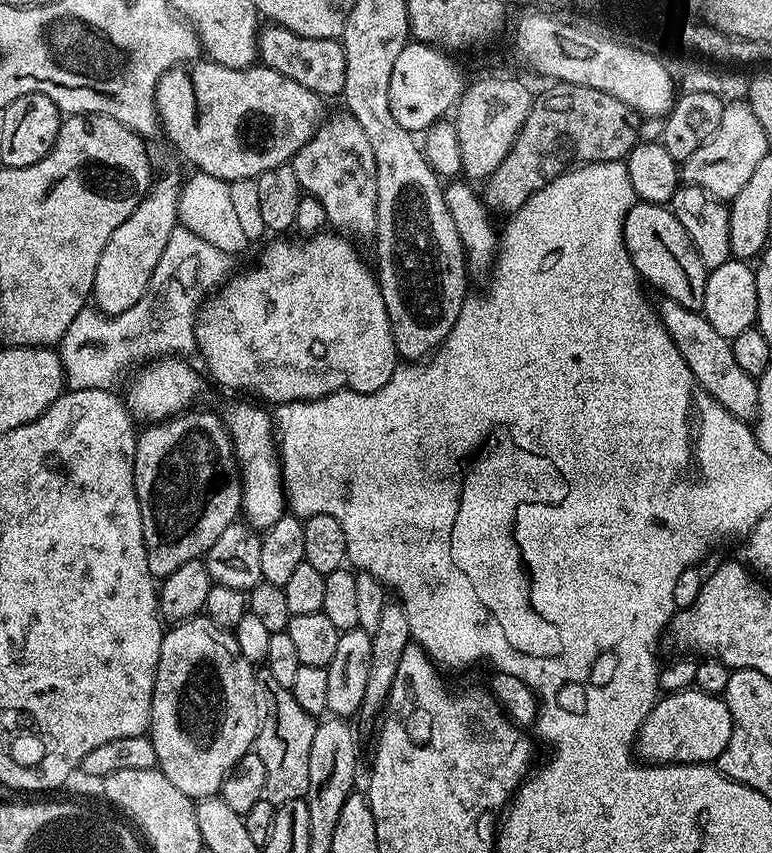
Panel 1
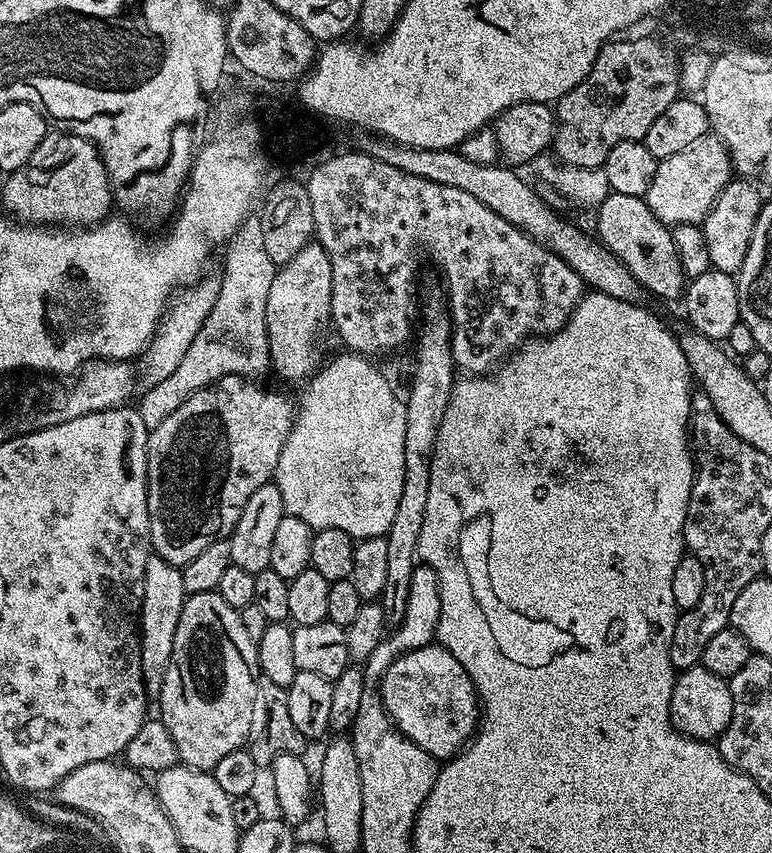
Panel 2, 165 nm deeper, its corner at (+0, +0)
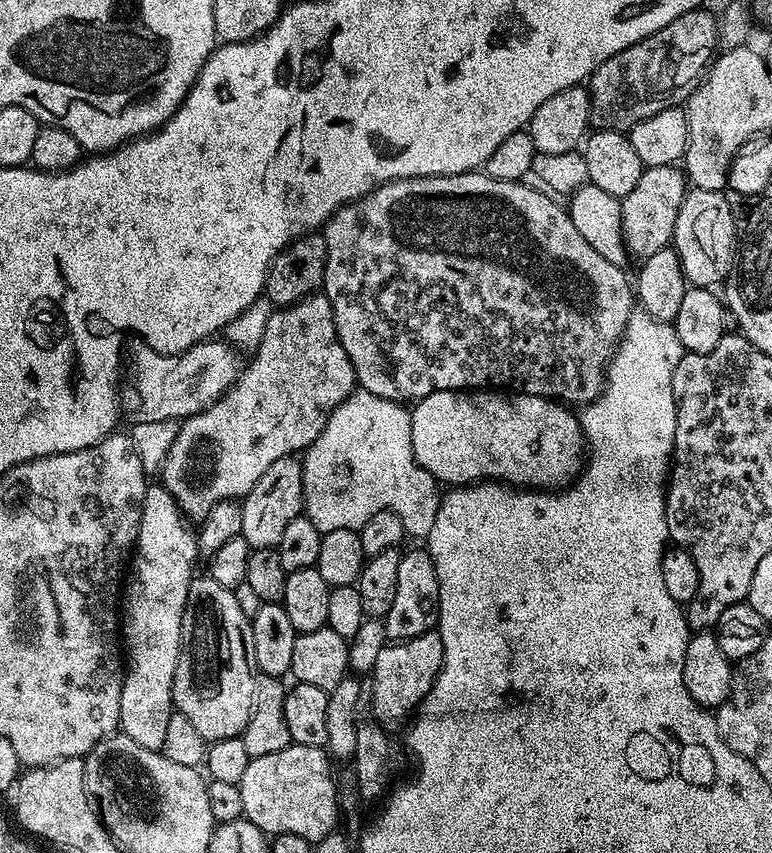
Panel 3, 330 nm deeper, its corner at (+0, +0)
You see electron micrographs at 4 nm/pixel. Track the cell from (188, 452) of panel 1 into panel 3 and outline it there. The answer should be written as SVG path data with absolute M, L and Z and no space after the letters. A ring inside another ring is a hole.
M313 294L299 300L297 304L289 304L280 306L273 311L267 320L263 321L262 331L260 333L260 344L251 353L252 361L247 361L246 367L241 371L238 379L236 379L225 392L220 395L210 407L202 410L193 416L187 416L186 419L179 421L176 428L176 437L174 438L174 446L170 446L170 454L166 454L166 462L161 466L158 476L162 481L164 488L174 498L174 502L178 502L180 513L189 521L199 522L210 514L210 510L214 510L214 506L218 506L218 502L223 500L239 501L248 495L250 490L254 490L254 482L258 482L258 478L262 478L262 474L266 474L266 469L273 462L278 462L278 458L286 458L287 456L296 456L303 453L307 448L316 441L318 434L322 434L322 430L326 426L326 422L330 418L330 414L335 408L346 399L351 392L357 391L358 385L356 375L354 374L354 366L350 362L350 358L346 354L346 350L342 350L342 342L336 333L336 323L334 322L334 314L332 313L332 303L328 301L328 297L323 294Z

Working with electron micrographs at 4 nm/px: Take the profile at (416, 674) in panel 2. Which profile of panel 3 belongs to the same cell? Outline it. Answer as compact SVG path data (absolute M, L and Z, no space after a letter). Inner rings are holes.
M435 632L418 634L409 640L397 640L384 645L370 673L372 712L377 724L385 730L393 730L399 724L407 725L413 719L421 702L430 694L436 675L442 666L442 638Z

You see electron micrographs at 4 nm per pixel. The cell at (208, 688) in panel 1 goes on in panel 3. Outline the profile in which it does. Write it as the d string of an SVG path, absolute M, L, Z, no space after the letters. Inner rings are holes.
M197 575L190 582L190 594L186 598L182 614L178 670L174 670L172 687L175 711L186 714L186 718L198 730L198 734L202 734L206 742L240 736L250 722L257 675L252 621L246 614L242 614L235 591L226 586L218 586L218 582L214 582L214 578L210 575Z

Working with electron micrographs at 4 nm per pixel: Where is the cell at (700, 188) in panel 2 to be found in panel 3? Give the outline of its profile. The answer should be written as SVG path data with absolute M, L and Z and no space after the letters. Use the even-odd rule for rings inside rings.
M675 164L645 168L642 178L630 194L620 200L622 214L622 238L624 247L641 261L650 258L650 254L669 247L674 234L674 222L678 222L678 210L688 191L687 179L683 171Z

